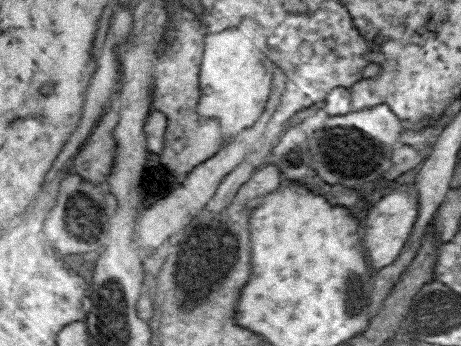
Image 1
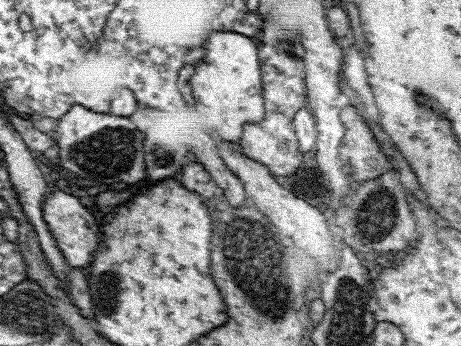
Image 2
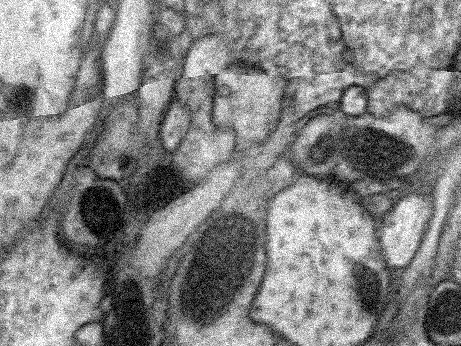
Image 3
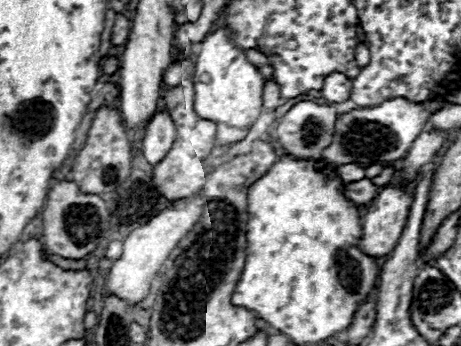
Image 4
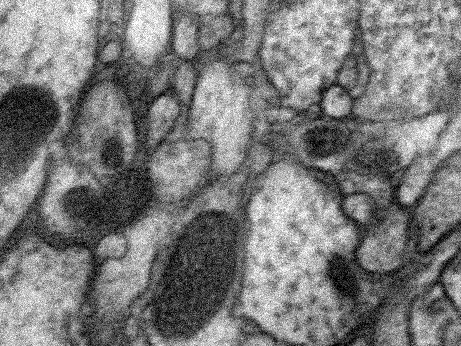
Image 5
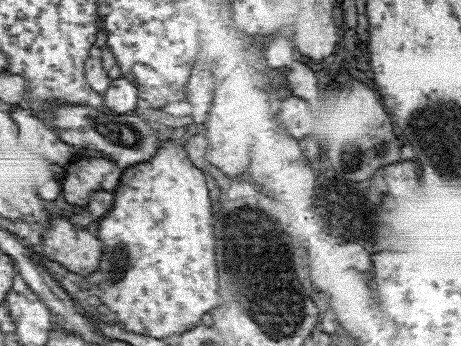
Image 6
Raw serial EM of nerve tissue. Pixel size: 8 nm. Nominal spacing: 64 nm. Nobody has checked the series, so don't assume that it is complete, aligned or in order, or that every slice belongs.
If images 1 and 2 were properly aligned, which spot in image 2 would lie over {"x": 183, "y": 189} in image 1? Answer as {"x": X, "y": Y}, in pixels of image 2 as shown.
{"x": 277, "y": 189}

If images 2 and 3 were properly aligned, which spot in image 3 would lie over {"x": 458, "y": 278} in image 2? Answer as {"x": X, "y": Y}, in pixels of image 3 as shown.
{"x": 19, "y": 277}

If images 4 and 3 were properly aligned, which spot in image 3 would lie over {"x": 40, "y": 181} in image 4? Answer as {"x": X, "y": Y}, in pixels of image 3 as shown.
{"x": 57, "y": 166}

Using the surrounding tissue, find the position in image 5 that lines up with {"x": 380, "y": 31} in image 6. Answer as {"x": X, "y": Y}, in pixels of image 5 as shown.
{"x": 84, "y": 25}

